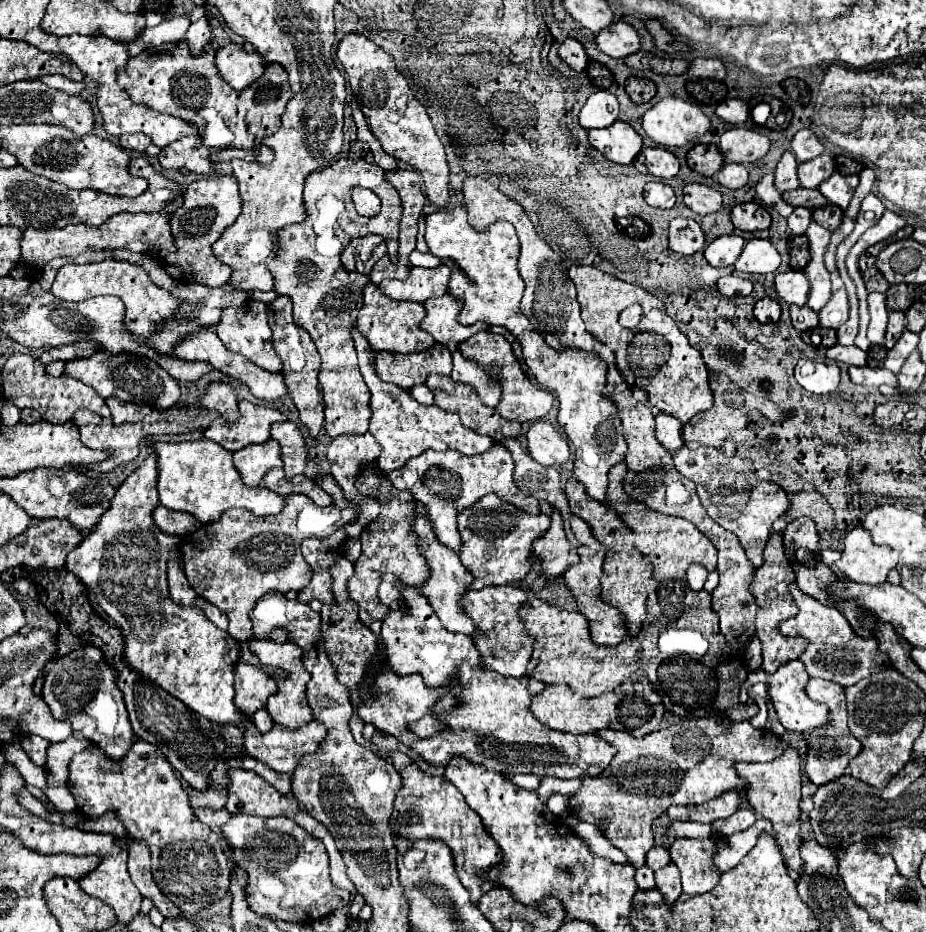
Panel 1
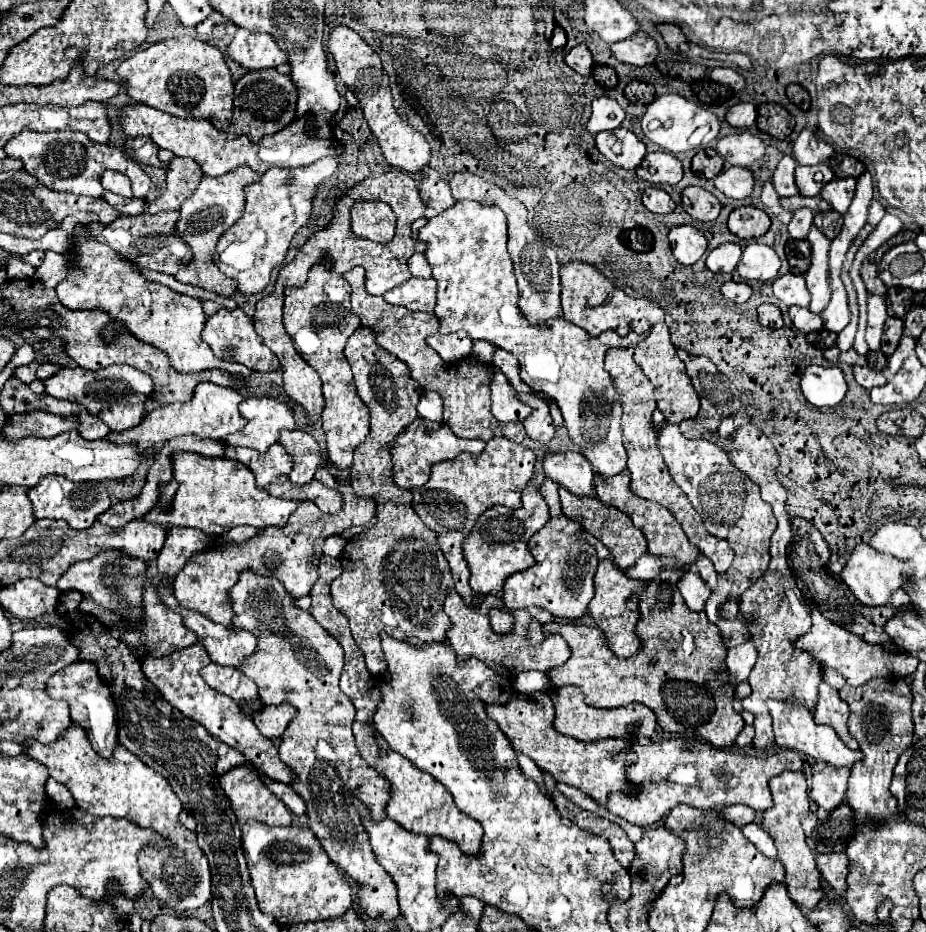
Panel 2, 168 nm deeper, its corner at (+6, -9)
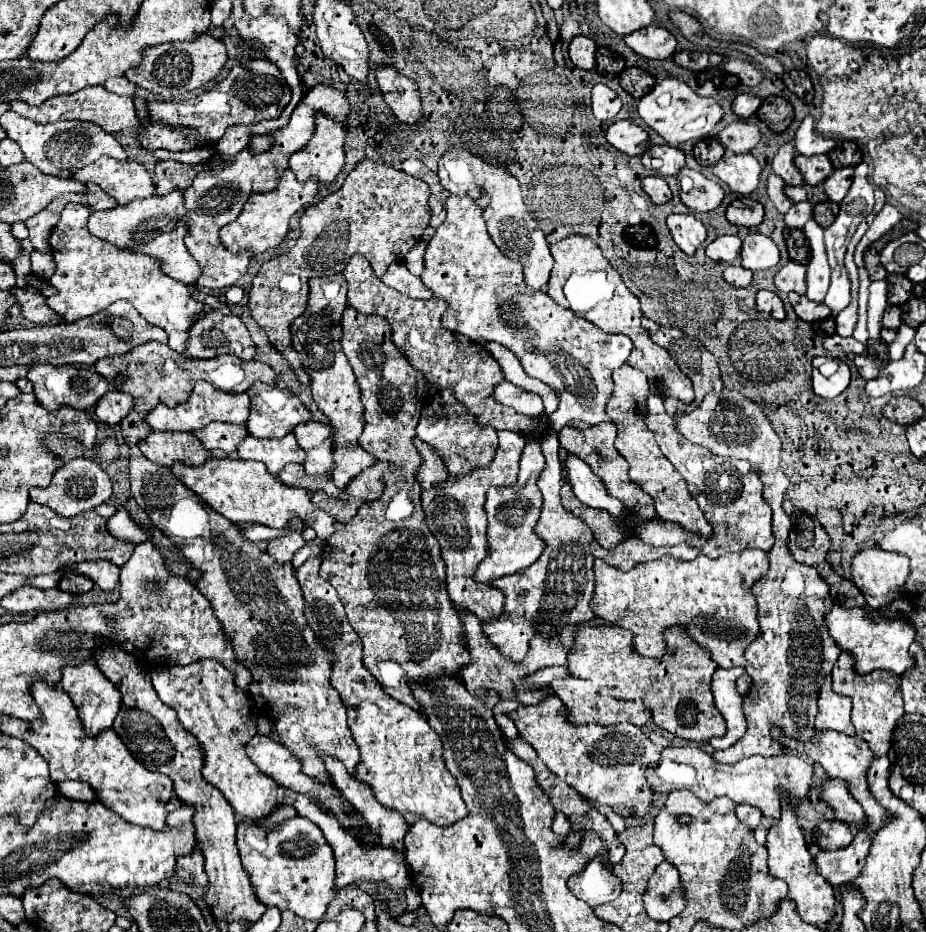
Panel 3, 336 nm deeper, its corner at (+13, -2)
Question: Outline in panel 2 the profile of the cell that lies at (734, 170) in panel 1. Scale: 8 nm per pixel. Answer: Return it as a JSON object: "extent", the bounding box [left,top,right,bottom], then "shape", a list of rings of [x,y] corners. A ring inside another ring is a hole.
{"extent":[714,166,754,198],"shape":[[[732,166],[722,170],[716,178],[714,178],[714,186],[726,194],[728,198],[746,198],[752,192],[754,186],[754,178],[752,172],[748,168],[740,168],[740,166]]]}

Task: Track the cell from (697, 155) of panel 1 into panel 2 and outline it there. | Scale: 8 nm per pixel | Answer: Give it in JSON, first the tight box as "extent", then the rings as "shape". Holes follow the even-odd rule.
{"extent":[692,148,724,180],"shape":[[[712,148],[702,150],[702,152],[698,152],[698,154],[692,158],[692,172],[694,172],[698,178],[704,178],[704,180],[714,178],[714,176],[722,170],[722,166],[724,166],[722,158],[720,158],[718,152],[712,150]]]}

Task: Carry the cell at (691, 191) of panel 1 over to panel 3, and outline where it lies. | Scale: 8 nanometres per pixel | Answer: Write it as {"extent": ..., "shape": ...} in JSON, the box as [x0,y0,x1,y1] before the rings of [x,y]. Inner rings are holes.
{"extent":[679,167,725,211],"shape":[[[685,167],[679,175],[689,175],[693,179],[693,189],[689,193],[681,193],[681,201],[693,211],[713,211],[721,205],[725,191],[717,181],[707,179],[699,171]]]}

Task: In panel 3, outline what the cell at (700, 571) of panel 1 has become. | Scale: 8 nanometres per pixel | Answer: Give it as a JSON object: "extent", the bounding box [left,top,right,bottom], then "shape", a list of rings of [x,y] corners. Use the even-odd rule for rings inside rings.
{"extent":[591,549,769,669],"shape":[[[743,549],[741,553],[729,553],[717,559],[695,557],[693,561],[681,561],[671,555],[665,555],[655,561],[641,563],[631,571],[619,571],[607,565],[603,559],[595,559],[595,595],[591,599],[591,609],[597,617],[619,625],[623,629],[633,631],[635,635],[635,651],[643,657],[663,659],[665,655],[665,631],[669,627],[683,627],[689,637],[703,649],[711,653],[711,659],[721,669],[745,667],[743,653],[757,639],[759,623],[757,623],[757,601],[751,595],[751,587],[765,577],[769,571],[769,557],[761,549]]]}

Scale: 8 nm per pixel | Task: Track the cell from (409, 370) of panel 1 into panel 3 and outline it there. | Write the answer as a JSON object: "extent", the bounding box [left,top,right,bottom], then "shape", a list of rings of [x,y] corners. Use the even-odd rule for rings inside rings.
{"extent":[319,305,469,713],"shape":[[[347,305],[345,313],[341,315],[341,329],[341,345],[361,387],[361,401],[365,407],[365,431],[361,435],[361,447],[373,453],[379,461],[389,461],[391,469],[385,473],[385,491],[379,499],[363,503],[351,523],[335,523],[335,533],[329,537],[329,541],[325,541],[321,551],[319,575],[337,589],[349,623],[361,637],[363,665],[387,695],[421,713],[421,703],[415,701],[409,681],[429,683],[439,675],[457,677],[459,669],[469,661],[469,649],[461,633],[461,619],[457,617],[445,587],[445,561],[441,559],[439,543],[429,531],[421,509],[423,489],[417,481],[421,455],[415,449],[415,427],[425,401],[423,395],[415,391],[415,379],[405,373],[405,357],[397,347],[393,347],[391,325],[385,321],[385,317],[363,315]]]}

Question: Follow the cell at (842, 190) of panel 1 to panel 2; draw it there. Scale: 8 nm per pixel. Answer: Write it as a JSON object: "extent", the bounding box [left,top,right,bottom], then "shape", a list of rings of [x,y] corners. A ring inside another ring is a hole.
{"extent":[820,178,854,214],"shape":[[[834,178],[820,190],[820,198],[824,198],[836,212],[846,214],[854,196],[854,186],[854,178]]]}

